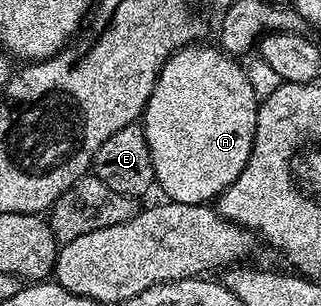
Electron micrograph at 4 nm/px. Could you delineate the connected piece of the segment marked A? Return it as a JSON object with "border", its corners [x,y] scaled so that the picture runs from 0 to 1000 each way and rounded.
{"border":[[[586,150],[561,157],[520,193],[508,225],[495,232],[495,265],[477,281],[477,307],[452,346],[439,382],[439,402],[452,425],[452,451],[464,464],[464,503],[477,516],[477,556],[483,559],[483,598],[502,618],[523,657],[548,667],[645,667],[667,657],[698,627],[720,598],[763,556],[763,529],[776,529],[776,503],[794,448],[794,373],[807,359],[810,330],[801,324],[788,281],[776,281],[776,255],[760,212],[741,193],[723,190],[679,154],[620,157],[632,150]]]}

